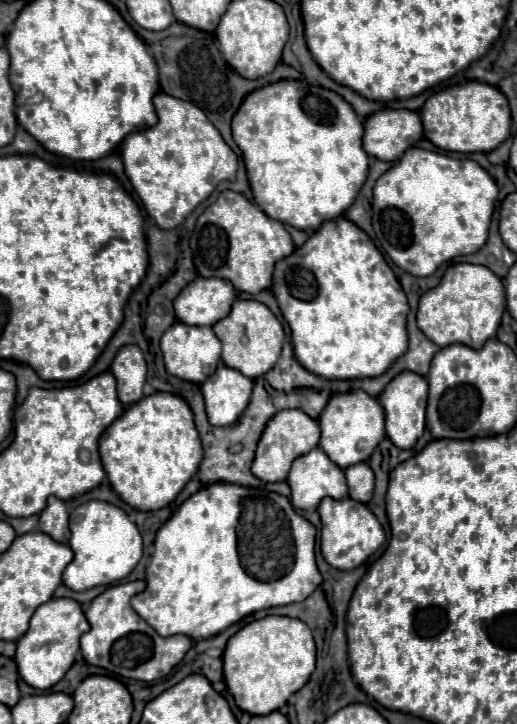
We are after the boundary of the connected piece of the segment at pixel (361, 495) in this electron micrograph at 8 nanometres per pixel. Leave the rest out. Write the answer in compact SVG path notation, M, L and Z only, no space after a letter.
M368 463L352 465L344 469L344 475L348 481L348 497L360 503L368 503L374 493L374 473Z

